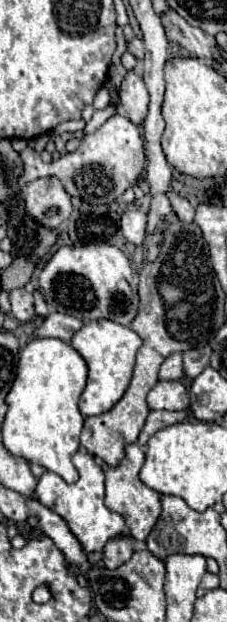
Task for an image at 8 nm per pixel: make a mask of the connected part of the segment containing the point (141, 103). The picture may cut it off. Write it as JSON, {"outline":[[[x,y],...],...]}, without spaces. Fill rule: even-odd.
{"outline":[[[135,70],[127,72],[127,76],[123,78],[119,98],[121,98],[121,104],[123,104],[129,120],[133,124],[141,124],[147,116],[149,94],[147,94],[147,88],[143,84],[143,78]]]}

